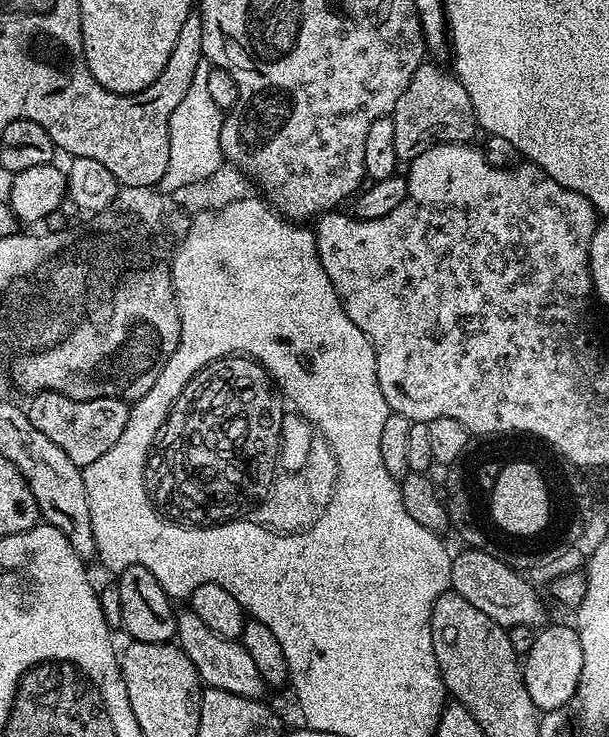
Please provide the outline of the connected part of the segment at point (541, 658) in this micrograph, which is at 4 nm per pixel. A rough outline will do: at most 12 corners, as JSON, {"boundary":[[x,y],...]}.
{"boundary":[[571,623],[537,631],[522,660],[541,713],[577,699],[583,648]]}

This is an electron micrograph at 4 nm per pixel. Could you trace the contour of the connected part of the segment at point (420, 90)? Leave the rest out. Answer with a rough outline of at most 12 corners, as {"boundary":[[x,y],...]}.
{"boundary":[[436,62],[414,70],[392,111],[411,162],[478,132],[470,94]]}

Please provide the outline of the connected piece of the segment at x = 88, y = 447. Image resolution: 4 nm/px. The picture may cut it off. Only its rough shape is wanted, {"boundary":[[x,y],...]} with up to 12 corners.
{"boundary":[[37,392],[30,422],[82,470],[118,442],[129,405]]}

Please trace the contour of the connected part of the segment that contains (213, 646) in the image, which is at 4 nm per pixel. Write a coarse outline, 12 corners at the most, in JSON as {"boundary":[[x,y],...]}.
{"boundary":[[191,610],[175,643],[201,685],[259,700],[258,666],[239,639],[222,638]]}

